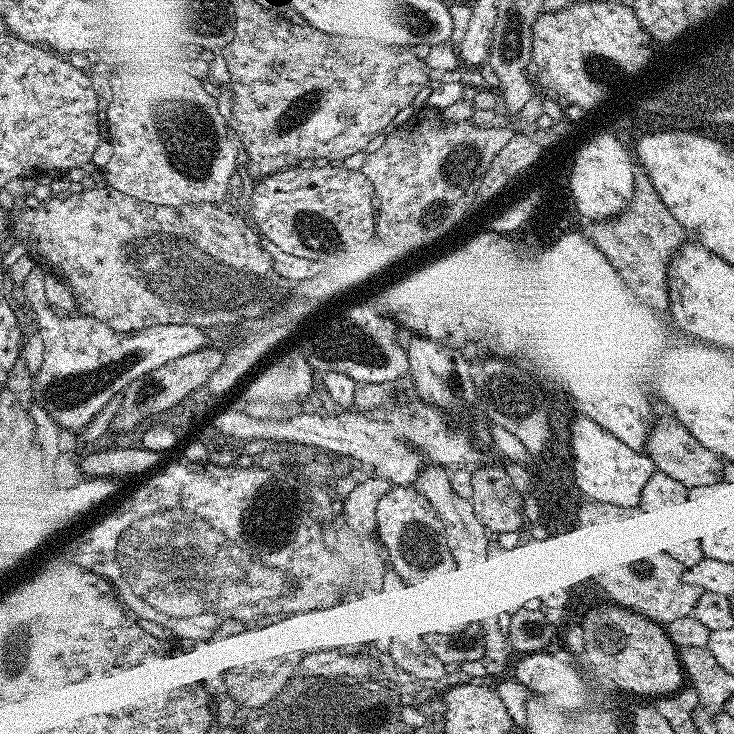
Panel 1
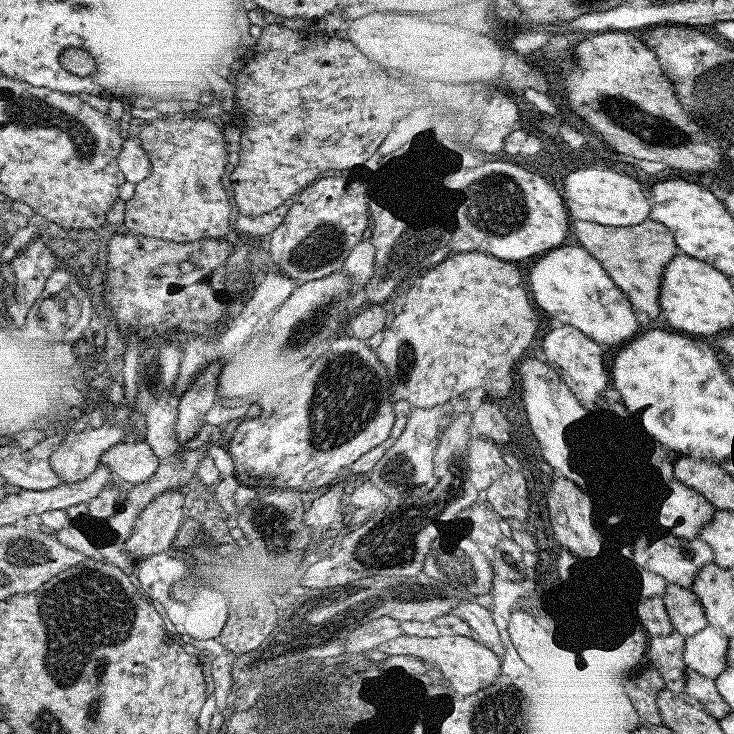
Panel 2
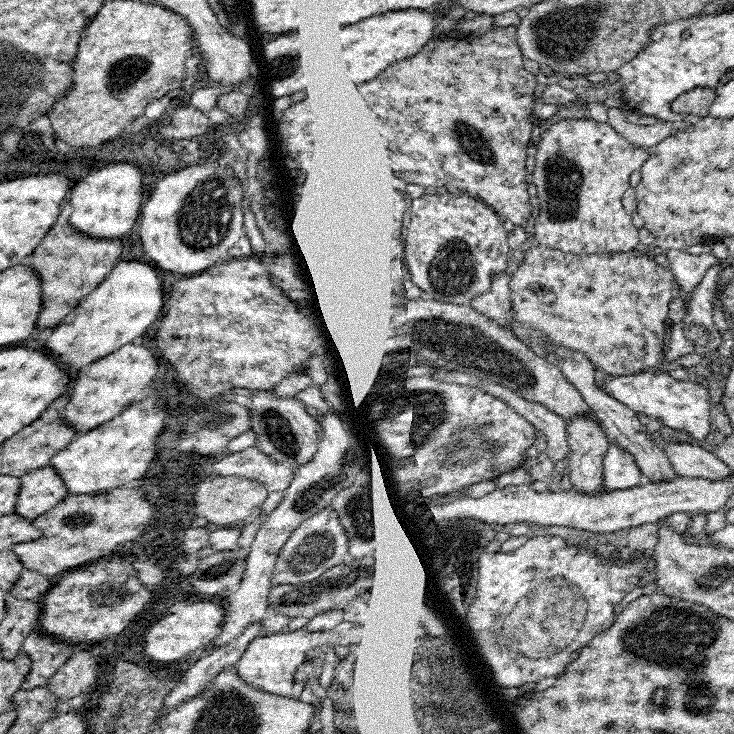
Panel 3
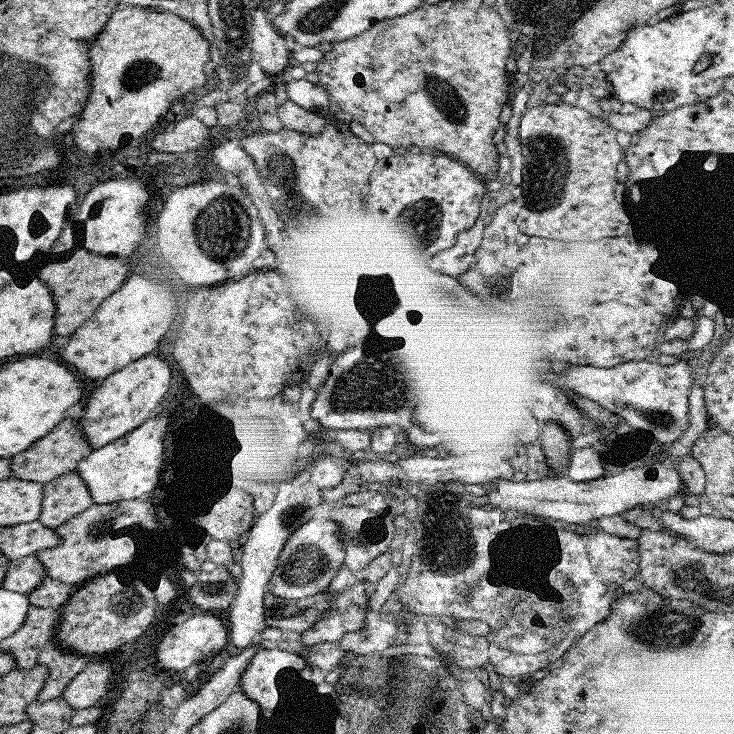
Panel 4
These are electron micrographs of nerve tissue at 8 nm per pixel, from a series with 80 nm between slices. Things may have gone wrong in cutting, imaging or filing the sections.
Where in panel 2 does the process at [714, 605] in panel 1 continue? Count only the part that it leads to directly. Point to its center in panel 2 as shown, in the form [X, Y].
[686, 612]

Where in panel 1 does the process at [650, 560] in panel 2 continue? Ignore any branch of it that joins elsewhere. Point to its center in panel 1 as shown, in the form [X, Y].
[718, 578]

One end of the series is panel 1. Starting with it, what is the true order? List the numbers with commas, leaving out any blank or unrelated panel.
1, 4, 3, 2

